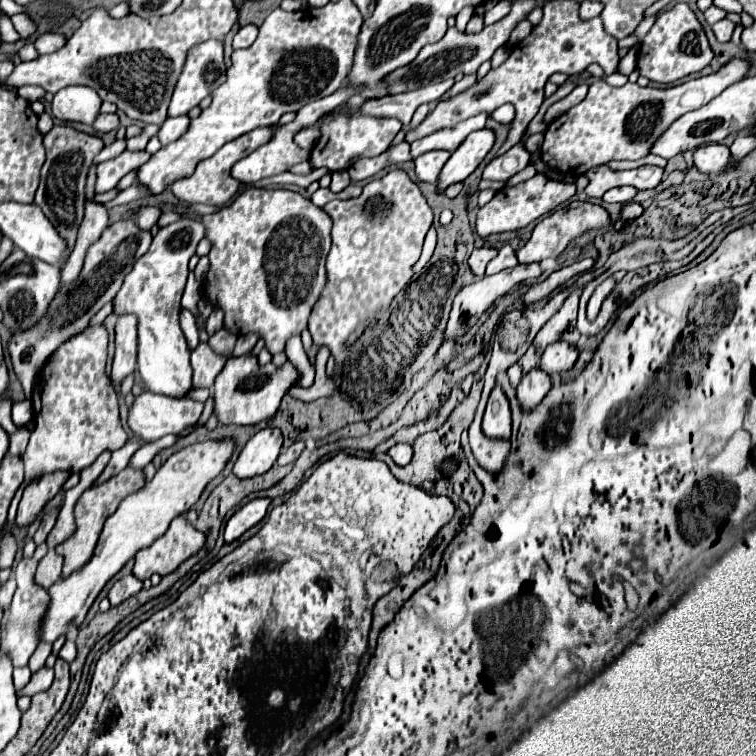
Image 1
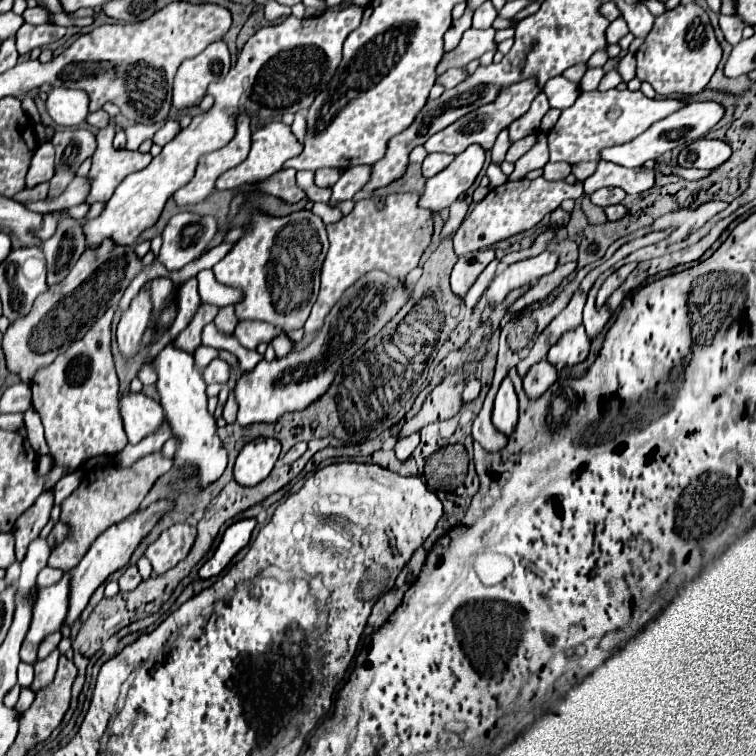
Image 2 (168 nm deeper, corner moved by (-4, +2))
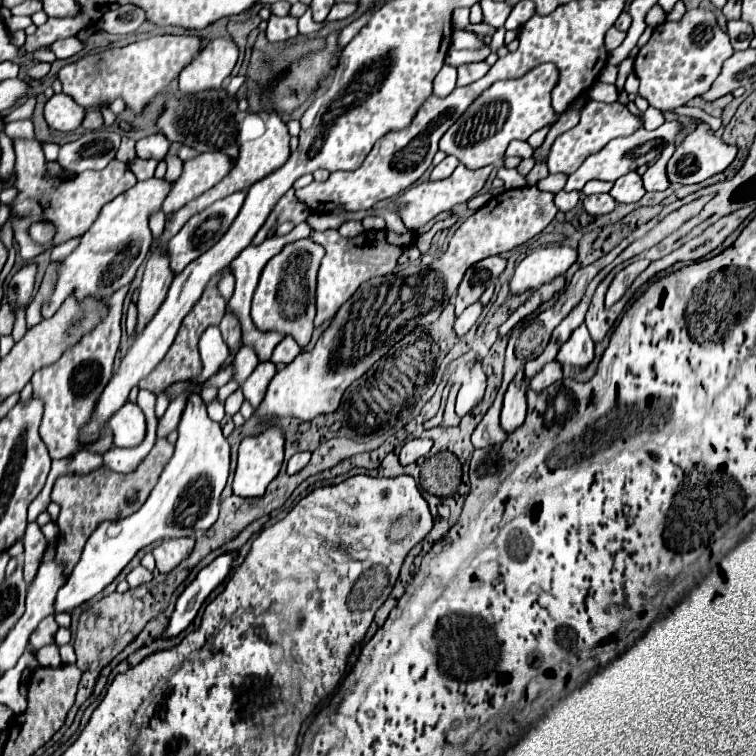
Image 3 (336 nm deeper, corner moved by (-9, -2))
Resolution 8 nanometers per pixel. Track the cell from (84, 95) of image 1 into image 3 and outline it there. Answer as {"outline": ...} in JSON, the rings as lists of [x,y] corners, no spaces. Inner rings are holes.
{"outline":[[[54,94],[44,106],[44,120],[52,130],[72,132],[82,124],[84,108],[78,106],[68,94]]]}

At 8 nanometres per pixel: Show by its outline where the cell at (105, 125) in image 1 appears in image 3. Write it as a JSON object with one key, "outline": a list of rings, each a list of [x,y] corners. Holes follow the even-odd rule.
{"outline":[[[86,110],[86,116],[84,116],[84,120],[82,120],[82,126],[86,128],[86,130],[96,130],[96,128],[100,128],[104,124],[104,120],[102,120],[102,114],[100,114],[100,110]]]}

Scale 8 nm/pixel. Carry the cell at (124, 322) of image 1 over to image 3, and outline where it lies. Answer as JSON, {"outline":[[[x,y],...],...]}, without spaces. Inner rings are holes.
{"outline":[[[166,246],[154,250],[150,260],[146,262],[144,280],[142,280],[140,294],[138,294],[136,334],[142,332],[142,326],[146,326],[146,322],[150,322],[150,318],[158,312],[158,306],[162,306],[162,298],[166,298],[166,290],[170,288],[172,278],[174,278],[174,272],[170,270]]]}

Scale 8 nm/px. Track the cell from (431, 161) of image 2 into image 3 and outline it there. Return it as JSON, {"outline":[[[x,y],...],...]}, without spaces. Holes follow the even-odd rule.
{"outline":[[[446,156],[438,166],[434,166],[434,170],[430,174],[430,180],[444,180],[444,178],[448,178],[454,172],[456,166],[458,166],[458,158]]]}

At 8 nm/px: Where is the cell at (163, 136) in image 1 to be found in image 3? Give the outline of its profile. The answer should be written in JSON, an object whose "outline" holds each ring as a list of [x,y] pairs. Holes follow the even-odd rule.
{"outline":[[[152,134],[146,138],[140,138],[136,142],[136,156],[138,158],[164,158],[168,152],[168,142],[162,138],[162,134]]]}

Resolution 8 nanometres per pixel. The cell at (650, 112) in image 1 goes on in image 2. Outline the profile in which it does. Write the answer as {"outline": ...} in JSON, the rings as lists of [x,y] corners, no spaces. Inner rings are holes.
{"outline":[[[591,90],[581,92],[573,106],[561,112],[559,122],[549,130],[549,162],[597,162],[601,150],[617,144],[627,144],[639,134],[643,134],[657,120],[673,114],[675,110],[691,104],[687,98],[647,98],[641,90]]]}

